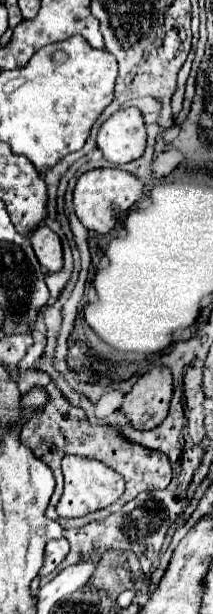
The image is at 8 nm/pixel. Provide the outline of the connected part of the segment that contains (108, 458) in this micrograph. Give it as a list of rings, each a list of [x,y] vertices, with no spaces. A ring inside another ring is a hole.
[[[23,370],[21,372],[21,380],[17,384],[19,384],[21,394],[27,394],[31,388],[41,388],[41,390],[45,390],[49,394],[49,402],[45,406],[41,406],[41,408],[35,410],[35,414],[23,424],[23,430],[19,434],[21,436],[21,442],[25,446],[29,446],[39,460],[43,460],[55,472],[55,466],[63,460],[63,456],[75,454],[75,456],[93,458],[93,460],[103,462],[111,470],[119,472],[125,478],[125,484],[127,484],[125,494],[119,498],[119,502],[115,502],[115,504],[111,504],[107,508],[81,518],[59,518],[57,522],[64,529],[78,528],[92,521],[103,520],[108,515],[113,514],[113,512],[121,510],[137,494],[145,492],[145,490],[163,490],[171,482],[171,464],[169,464],[169,458],[163,452],[155,452],[155,450],[147,450],[143,446],[131,444],[131,442],[127,442],[111,426],[91,426],[87,422],[87,418],[85,418],[85,412],[81,408],[71,406],[61,396],[61,392],[53,386],[51,378],[45,372],[39,372],[39,370]]]

